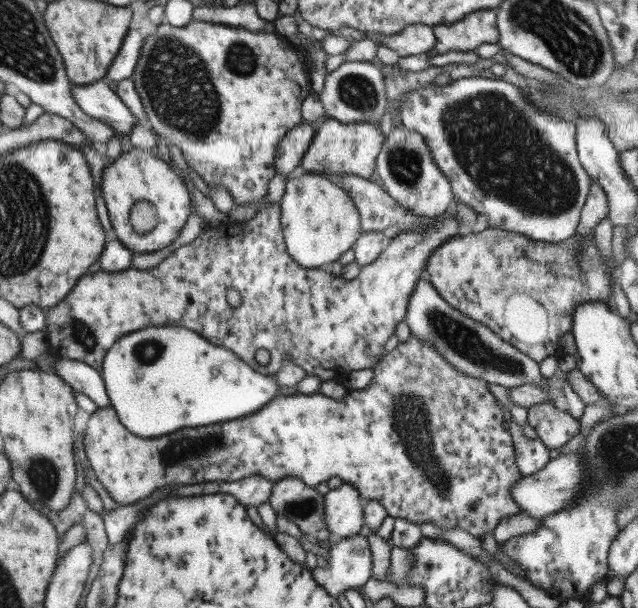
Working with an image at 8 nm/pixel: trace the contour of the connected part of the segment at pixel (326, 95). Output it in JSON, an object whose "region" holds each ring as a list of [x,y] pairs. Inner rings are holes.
{"region":[[[345,62],[329,75],[325,76],[322,90],[317,93],[323,105],[323,112],[328,118],[338,120],[341,124],[351,122],[375,122],[378,124],[385,112],[384,77],[380,70],[370,62]]]}

